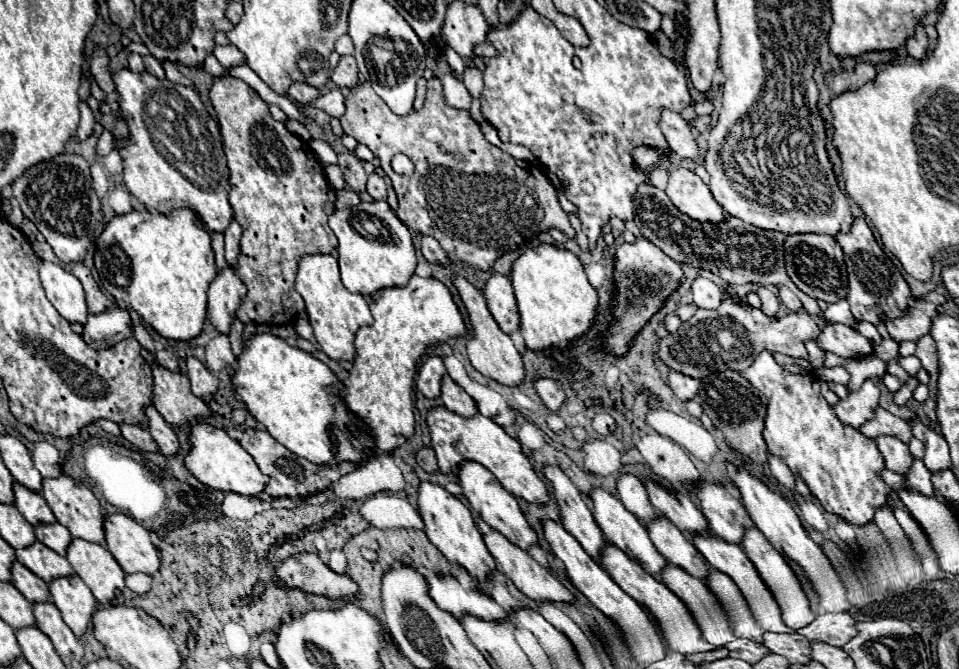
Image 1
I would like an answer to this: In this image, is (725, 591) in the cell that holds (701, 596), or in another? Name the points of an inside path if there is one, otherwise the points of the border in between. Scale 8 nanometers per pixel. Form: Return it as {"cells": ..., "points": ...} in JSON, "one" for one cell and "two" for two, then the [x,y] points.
{"cells":"two","points":[[705,582],[729,616],[731,627],[737,637]]}

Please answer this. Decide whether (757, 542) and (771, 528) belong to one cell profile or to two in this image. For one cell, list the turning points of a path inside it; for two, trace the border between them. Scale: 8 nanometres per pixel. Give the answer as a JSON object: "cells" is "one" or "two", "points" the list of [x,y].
{"cells":"two","points":[[755,527],[758,527],[758,530],[790,562]]}

